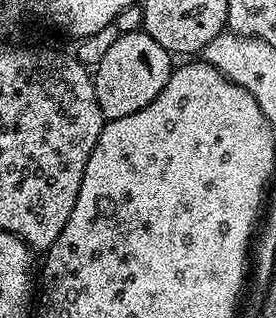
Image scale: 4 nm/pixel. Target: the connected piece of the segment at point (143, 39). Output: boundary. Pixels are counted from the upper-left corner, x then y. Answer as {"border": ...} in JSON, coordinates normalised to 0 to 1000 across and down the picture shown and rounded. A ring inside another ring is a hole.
{"border":[[[518,91],[453,101],[337,214],[351,330],[366,330],[377,377],[467,368],[551,324],[598,280],[627,220],[627,176],[533,110]]]}

